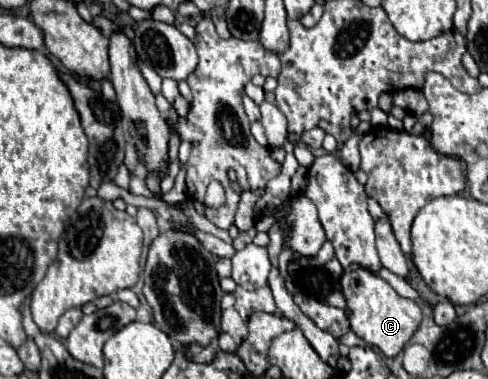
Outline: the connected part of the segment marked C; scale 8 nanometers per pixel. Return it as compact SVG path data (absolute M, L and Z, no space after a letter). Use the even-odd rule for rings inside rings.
M355 270L341 276L343 294L347 298L347 318L351 330L369 346L379 348L387 358L395 358L421 324L421 306L415 300L399 296L389 282L371 274L369 270Z

